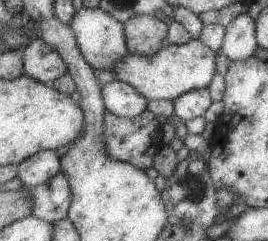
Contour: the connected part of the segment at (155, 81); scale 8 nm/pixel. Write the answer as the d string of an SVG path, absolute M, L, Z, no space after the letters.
M199 39L185 44L167 44L151 57L127 54L117 61L111 71L118 82L131 85L145 100L169 100L185 92L207 88L215 75L215 51L205 47Z

